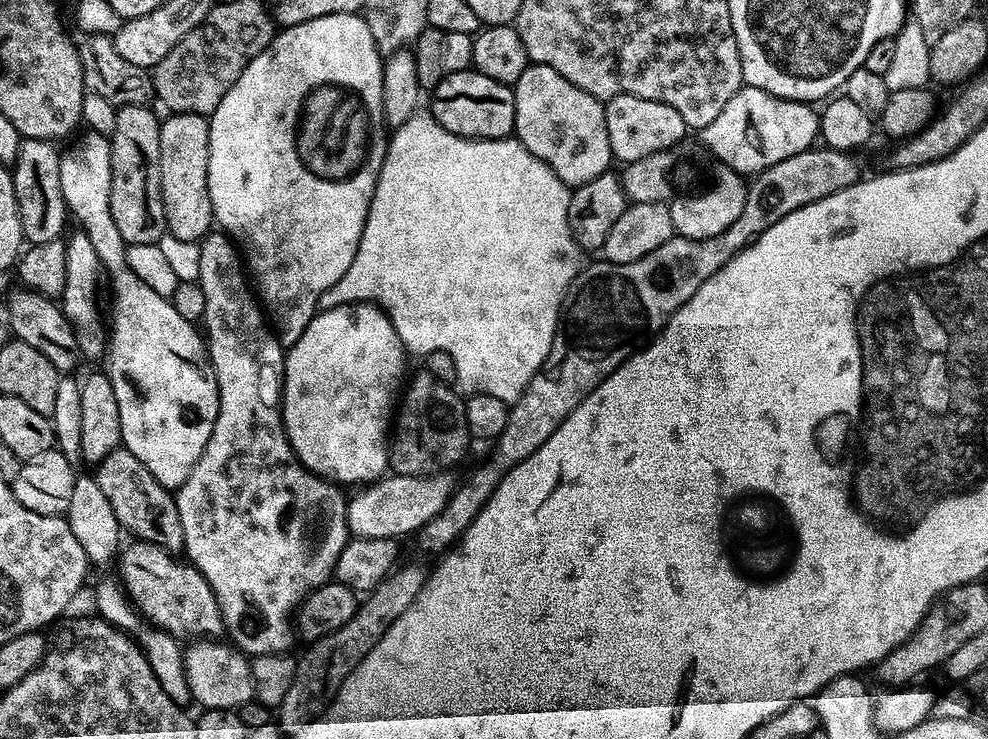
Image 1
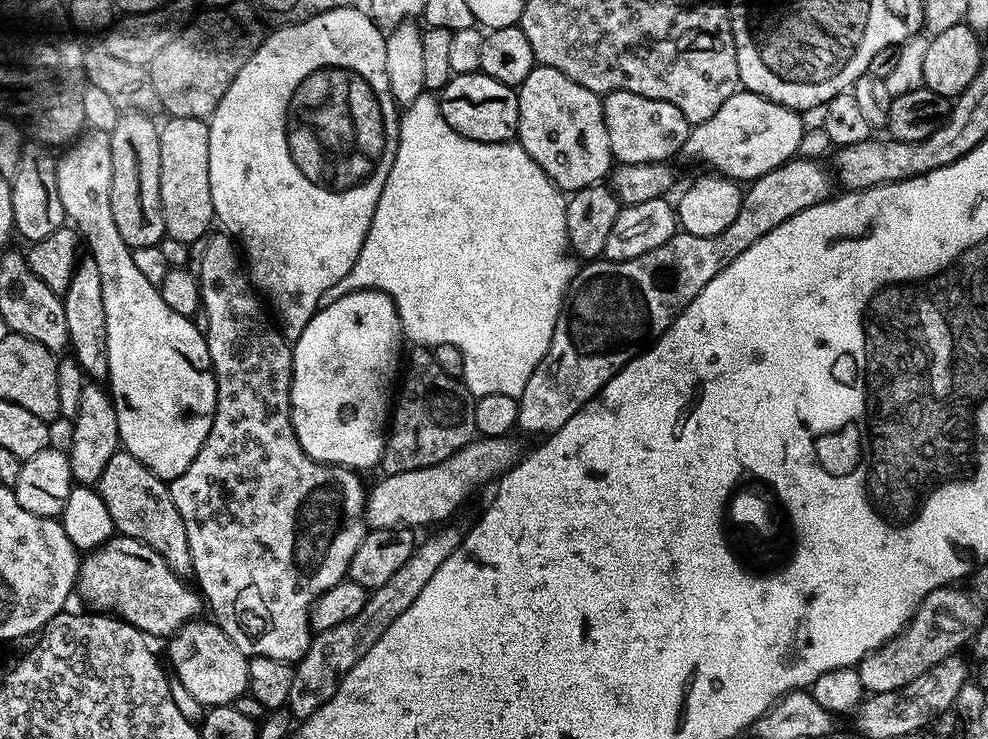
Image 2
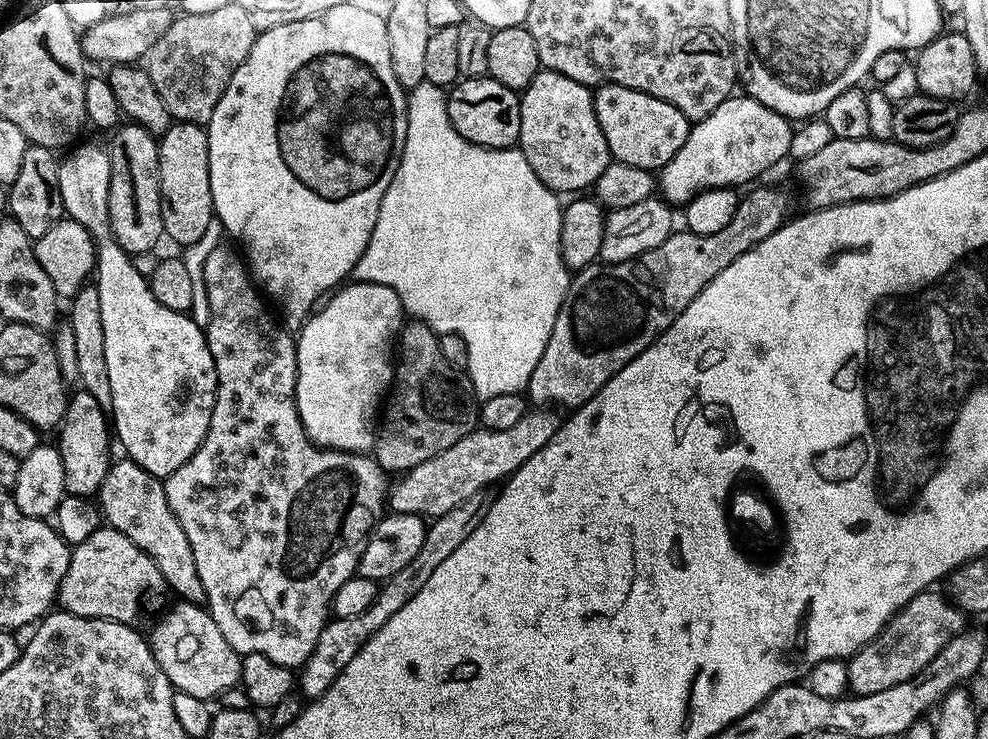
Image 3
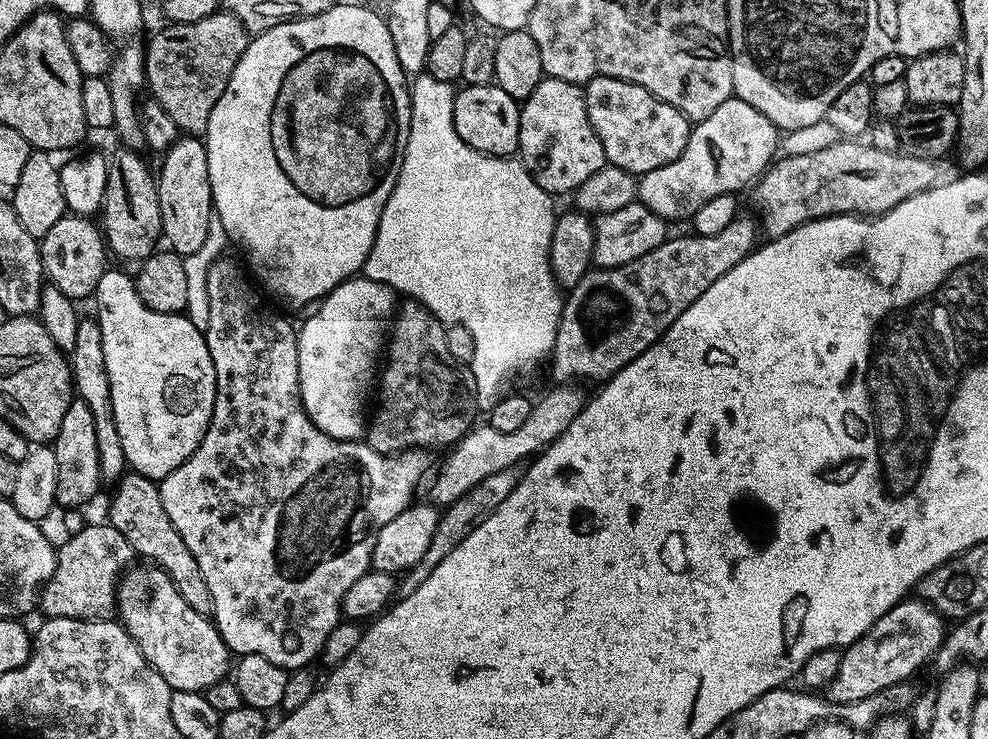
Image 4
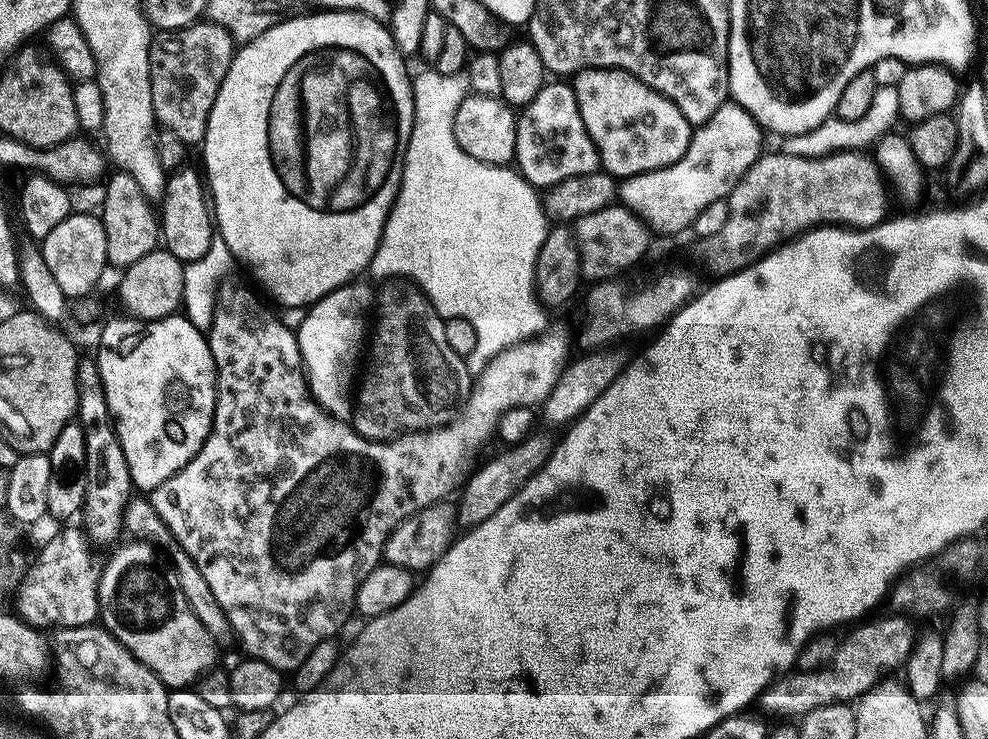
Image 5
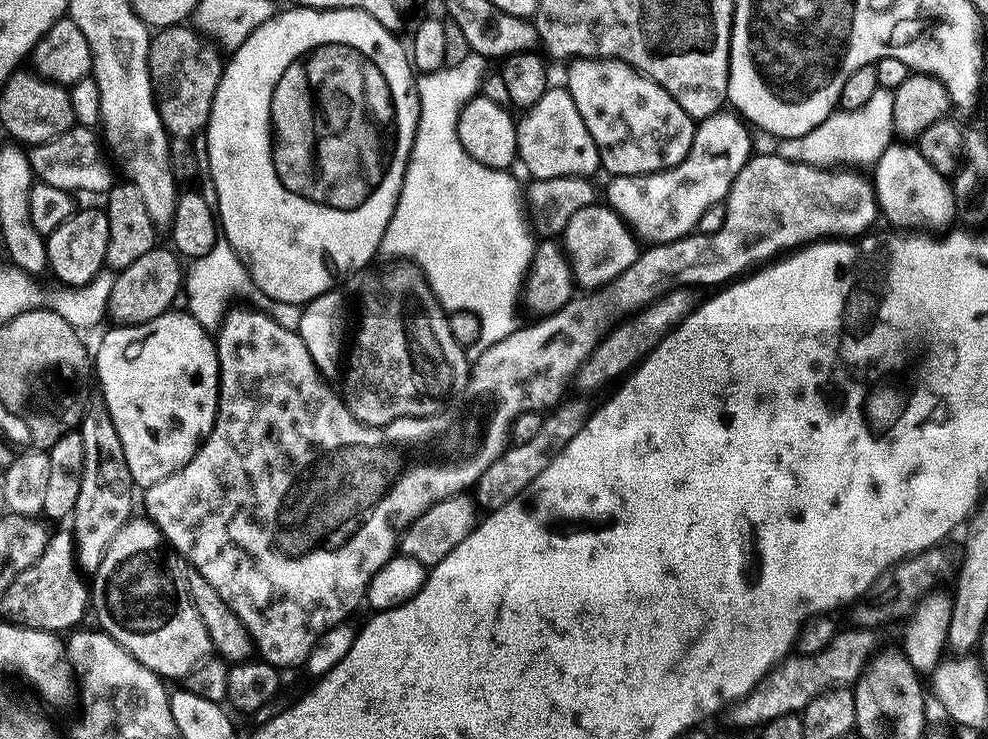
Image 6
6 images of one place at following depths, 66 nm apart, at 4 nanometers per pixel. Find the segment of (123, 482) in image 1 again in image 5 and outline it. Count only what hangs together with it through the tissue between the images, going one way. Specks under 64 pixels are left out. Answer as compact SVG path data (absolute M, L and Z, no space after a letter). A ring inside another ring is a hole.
M133 495L128 501L128 505L124 510L123 531L125 533L129 532L132 535L129 537L146 544L151 544L157 549L165 550L164 548L168 548L168 556L172 559L171 567L178 574L178 582L182 586L182 594L186 594L186 602L190 602L190 610L194 610L198 622L202 622L202 626L206 626L208 633L217 642L223 641L223 636L229 635L230 632L228 619L222 610L222 606L218 606L218 602L210 590L210 585L206 583L206 578L202 578L198 566L194 566L194 558L190 558L190 554L186 554L186 550L182 550L176 545L176 539L170 534L166 522L162 522L162 518L158 516L158 510L154 510L151 499L144 497L143 500L139 495Z

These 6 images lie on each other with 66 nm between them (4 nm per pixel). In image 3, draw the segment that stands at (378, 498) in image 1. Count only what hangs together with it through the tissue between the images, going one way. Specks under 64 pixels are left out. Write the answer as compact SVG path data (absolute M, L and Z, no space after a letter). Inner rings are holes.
M529 410L515 426L510 426L510 430L484 428L472 432L466 438L454 442L450 450L442 450L442 454L403 473L397 479L400 481L391 485L387 507L392 512L405 512L425 518L435 518L454 510L454 506L466 502L470 494L485 491L492 486L488 484L499 485L530 458L534 458L534 454L538 454L538 450L542 450L542 446L546 446L546 442L550 442L550 438L554 438L560 429L562 420L555 414L552 410Z

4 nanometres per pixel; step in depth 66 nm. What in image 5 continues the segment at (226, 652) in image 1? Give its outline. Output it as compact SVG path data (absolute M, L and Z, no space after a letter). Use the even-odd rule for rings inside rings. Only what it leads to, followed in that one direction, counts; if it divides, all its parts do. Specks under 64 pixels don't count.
M128 542L124 544L112 558L103 565L100 573L99 623L108 629L109 634L122 646L134 654L156 675L165 688L187 689L195 685L200 677L213 671L216 664L216 648L218 642L208 633L206 626L198 622L194 610L190 610L190 602L186 602L186 594L182 594L182 586L178 582L178 574L174 570L163 572L160 569L161 553L151 544L143 542Z

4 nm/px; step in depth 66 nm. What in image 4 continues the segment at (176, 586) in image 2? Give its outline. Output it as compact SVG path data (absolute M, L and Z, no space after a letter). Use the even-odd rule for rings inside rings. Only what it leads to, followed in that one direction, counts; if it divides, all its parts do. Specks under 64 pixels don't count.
M92 522L85 523L84 529L80 532L71 533L67 539L68 541L66 541L64 545L62 543L59 545L54 574L40 590L38 597L39 611L44 611L45 613L43 615L48 618L74 618L75 620L113 619L114 613L116 612L116 585L120 583L122 573L133 563L134 560L134 553L130 546L130 542L126 542L126 538L122 538L122 534L118 534L118 530L114 530L114 526L107 522L101 522L101 524L92 524Z

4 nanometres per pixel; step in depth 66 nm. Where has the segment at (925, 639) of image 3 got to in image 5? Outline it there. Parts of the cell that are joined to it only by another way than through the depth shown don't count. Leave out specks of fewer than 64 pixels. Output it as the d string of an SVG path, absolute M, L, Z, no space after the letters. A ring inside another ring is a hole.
M887 615L881 620L869 619L867 622L857 623L851 629L853 632L837 643L836 659L831 664L821 668L819 672L797 671L796 676L784 678L789 680L781 679L773 683L760 693L759 703L764 703L770 712L794 714L798 718L827 704L848 704L865 696L871 688L875 688L892 674L895 668L903 669L918 643L918 633L916 634L915 626L907 620L907 615Z

